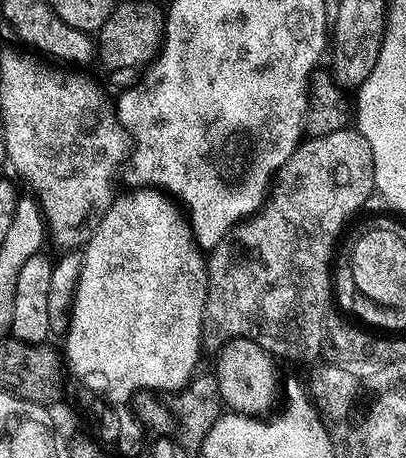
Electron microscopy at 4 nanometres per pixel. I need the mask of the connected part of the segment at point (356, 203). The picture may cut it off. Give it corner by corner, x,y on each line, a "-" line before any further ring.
343,129
327,135
316,135
303,138
297,149
288,157
288,161
279,170
272,190
263,203
262,208
249,219
240,223
225,239
221,245
209,252
206,259
206,276
208,277
208,293
204,305
204,317
202,318
202,330
217,341
228,339
251,339
256,346
279,360
291,359
294,363
310,363
314,358
323,354
326,346
326,317
330,307
330,285
332,289
332,260
336,255
336,244
343,234
342,226
346,219
350,219
370,199
370,194
375,194
374,162
372,161
372,145
362,136
357,129

